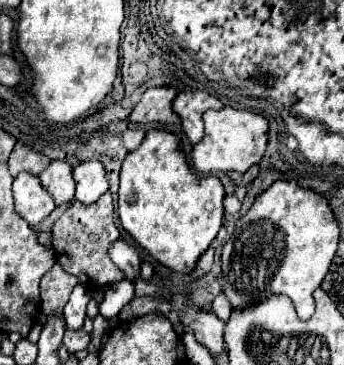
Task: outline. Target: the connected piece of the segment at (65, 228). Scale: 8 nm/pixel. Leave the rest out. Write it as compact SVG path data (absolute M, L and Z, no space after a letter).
M109 191L91 205L73 201L71 207L55 221L51 229L51 245L57 263L67 273L79 277L79 281L89 289L105 287L109 283L119 283L123 279L123 271L115 267L113 261L109 259L109 247L117 239L119 239L119 229L113 221L113 203Z

